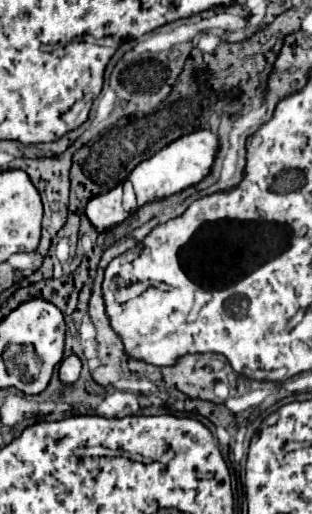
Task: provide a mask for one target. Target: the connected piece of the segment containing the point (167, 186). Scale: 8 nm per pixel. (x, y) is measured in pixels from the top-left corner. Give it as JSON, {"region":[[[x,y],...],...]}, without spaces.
{"region":[[[194,131],[186,137],[180,137],[178,141],[170,143],[166,149],[158,151],[148,161],[140,163],[138,169],[134,169],[134,173],[128,177],[134,185],[134,191],[136,191],[136,197],[138,197],[138,207],[152,203],[152,201],[166,199],[174,193],[180,193],[184,189],[200,183],[204,177],[208,177],[210,169],[214,165],[214,159],[216,159],[218,145],[220,145],[220,141],[218,141],[216,133]]]}

